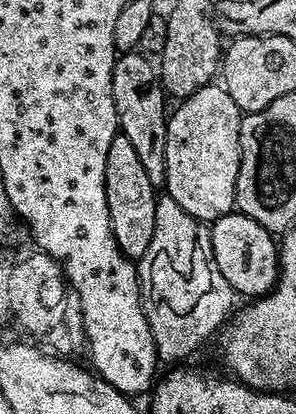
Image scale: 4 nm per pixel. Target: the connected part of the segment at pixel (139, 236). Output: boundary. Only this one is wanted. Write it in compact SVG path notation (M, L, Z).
M120 133L111 141L111 149L107 149L105 192L117 248L129 259L140 260L147 253L147 245L151 245L151 233L155 233L157 195L131 141L127 141L127 137Z

